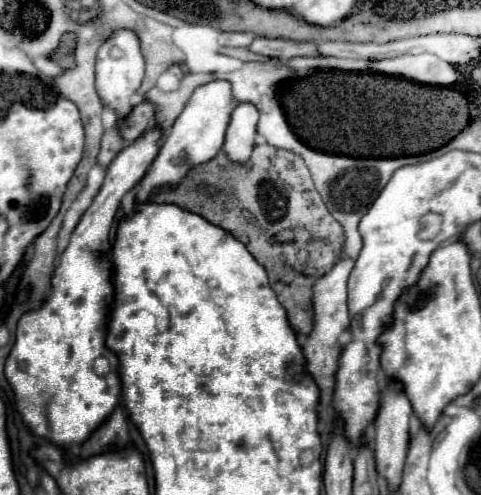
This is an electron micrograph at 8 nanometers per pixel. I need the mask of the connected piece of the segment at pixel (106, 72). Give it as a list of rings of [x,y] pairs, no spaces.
[[[115,29],[107,41],[101,43],[97,51],[95,75],[97,75],[97,93],[105,105],[115,109],[117,117],[125,117],[131,111],[131,95],[139,89],[143,79],[145,61],[141,55],[139,37],[131,29]]]

